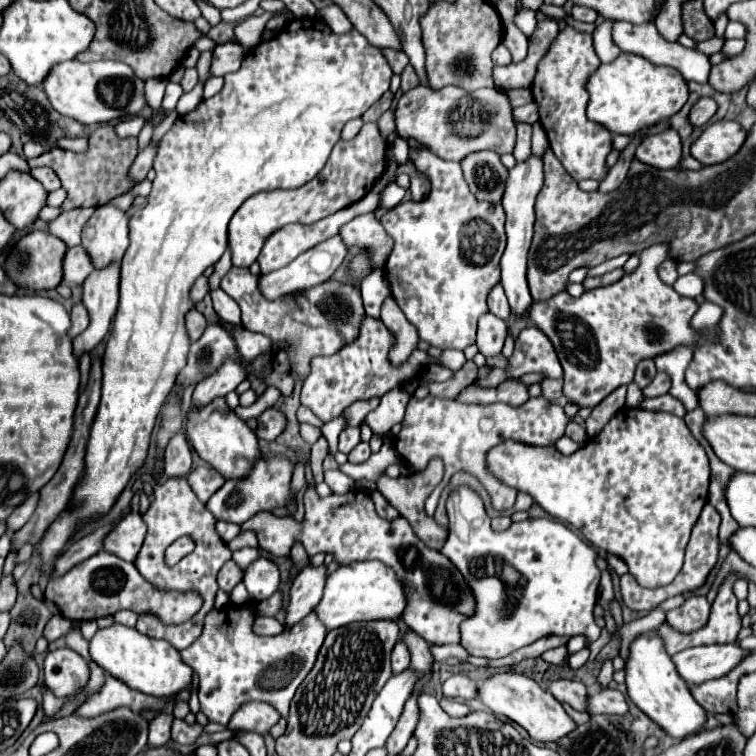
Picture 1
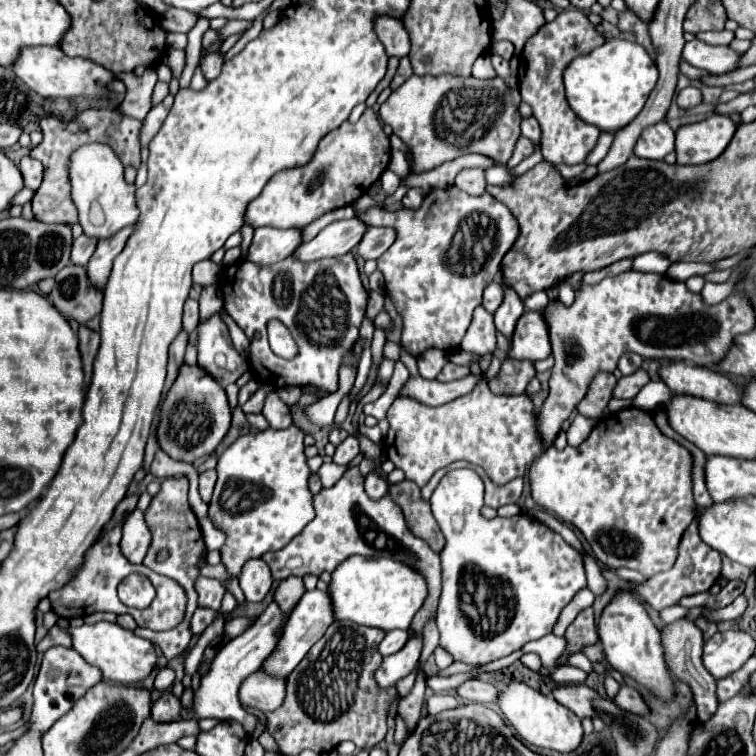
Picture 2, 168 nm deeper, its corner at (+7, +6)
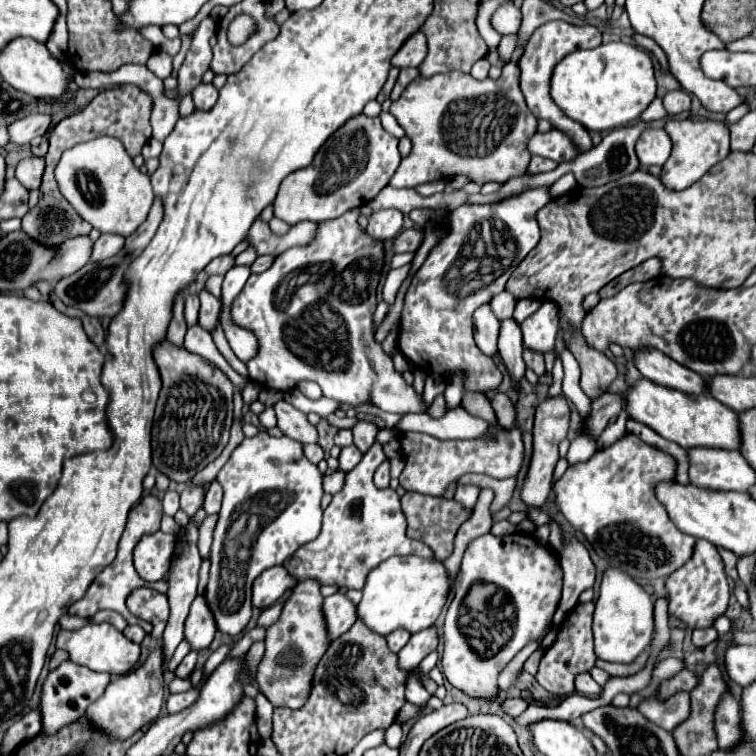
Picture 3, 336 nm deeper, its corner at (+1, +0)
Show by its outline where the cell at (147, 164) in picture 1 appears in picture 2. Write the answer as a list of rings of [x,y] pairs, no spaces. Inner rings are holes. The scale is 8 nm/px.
[[[168,95],[160,105],[152,107],[152,109],[148,111],[146,119],[142,121],[142,131],[140,131],[140,145],[142,145],[142,147],[148,147],[148,145],[152,143],[152,139],[156,137],[156,133],[160,131],[164,119],[166,119],[170,107],[172,107],[172,101],[174,101],[174,97]]]

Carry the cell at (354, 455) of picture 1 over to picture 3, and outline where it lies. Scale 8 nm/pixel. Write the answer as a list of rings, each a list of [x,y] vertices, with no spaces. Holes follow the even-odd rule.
[[[348,445],[348,447],[342,449],[342,453],[338,457],[338,469],[348,473],[350,469],[354,469],[360,463],[360,459],[362,459],[362,453],[358,451],[358,447],[356,445]]]

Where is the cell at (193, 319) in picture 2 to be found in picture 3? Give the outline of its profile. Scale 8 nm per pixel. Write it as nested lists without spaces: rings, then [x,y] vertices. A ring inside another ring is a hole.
[[[186,295],[186,299],[184,299],[184,317],[186,317],[188,325],[194,325],[198,321],[198,309],[200,309],[198,295]]]

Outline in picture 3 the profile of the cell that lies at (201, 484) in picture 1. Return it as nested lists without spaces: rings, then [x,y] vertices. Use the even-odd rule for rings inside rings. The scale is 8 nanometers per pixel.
[[[218,481],[210,483],[210,489],[206,493],[206,501],[204,501],[204,511],[206,515],[218,513],[220,511],[220,503],[222,503],[222,487]]]

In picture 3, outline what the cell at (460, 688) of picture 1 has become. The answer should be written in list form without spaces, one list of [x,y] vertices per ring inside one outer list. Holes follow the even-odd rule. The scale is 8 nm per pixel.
[[[506,699],[504,701],[504,709],[510,717],[518,717],[520,713],[524,713],[528,707],[528,703],[524,699]]]

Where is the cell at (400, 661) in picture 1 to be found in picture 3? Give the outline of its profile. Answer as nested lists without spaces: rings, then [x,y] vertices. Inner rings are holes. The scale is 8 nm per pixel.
[[[396,629],[386,635],[386,643],[388,643],[390,651],[394,651],[394,653],[398,653],[408,643],[408,639],[410,639],[410,631],[406,631],[406,629]]]

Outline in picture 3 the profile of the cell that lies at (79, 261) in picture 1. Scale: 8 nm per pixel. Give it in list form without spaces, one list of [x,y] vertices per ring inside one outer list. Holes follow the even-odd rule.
[[[100,235],[100,239],[94,243],[90,261],[102,261],[114,257],[124,247],[124,241],[126,239],[122,235]]]

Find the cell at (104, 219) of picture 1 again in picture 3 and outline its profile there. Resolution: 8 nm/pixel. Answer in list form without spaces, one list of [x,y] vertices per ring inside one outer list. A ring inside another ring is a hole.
[[[98,137],[68,149],[56,167],[56,181],[82,219],[100,233],[132,235],[146,221],[154,201],[150,177],[132,163],[132,157],[114,137]]]

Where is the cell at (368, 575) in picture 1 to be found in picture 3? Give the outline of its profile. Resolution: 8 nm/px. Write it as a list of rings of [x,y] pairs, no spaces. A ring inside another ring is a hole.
[[[414,555],[390,557],[370,571],[362,589],[364,597],[358,605],[358,617],[378,635],[388,635],[398,627],[416,633],[434,625],[448,599],[448,589],[448,571],[440,561]]]

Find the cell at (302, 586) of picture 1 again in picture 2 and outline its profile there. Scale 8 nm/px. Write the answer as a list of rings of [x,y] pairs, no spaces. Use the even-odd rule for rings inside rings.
[[[272,601],[266,607],[266,611],[256,619],[256,623],[248,631],[244,631],[242,635],[230,639],[216,653],[216,657],[212,661],[212,669],[208,671],[208,677],[204,677],[200,681],[200,687],[194,693],[194,713],[190,715],[188,711],[182,709],[180,719],[196,719],[196,721],[200,721],[200,719],[206,719],[206,717],[214,717],[214,719],[220,719],[220,721],[238,721],[244,727],[244,731],[248,735],[252,735],[256,731],[258,717],[242,709],[242,705],[238,703],[238,689],[240,689],[240,683],[248,675],[252,675],[252,673],[256,673],[260,669],[264,657],[268,657],[268,653],[272,653],[272,649],[278,645],[280,633],[282,633],[280,629],[286,627],[288,617],[290,617],[290,613],[284,613],[280,609],[280,605],[276,601]]]

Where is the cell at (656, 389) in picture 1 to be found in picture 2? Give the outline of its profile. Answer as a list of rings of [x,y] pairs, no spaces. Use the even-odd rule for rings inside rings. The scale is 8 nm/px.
[[[638,369],[636,373],[618,379],[618,385],[616,385],[616,389],[614,389],[614,397],[620,397],[620,399],[632,399],[632,397],[638,395],[638,391],[640,391],[648,381],[650,381],[648,371]]]

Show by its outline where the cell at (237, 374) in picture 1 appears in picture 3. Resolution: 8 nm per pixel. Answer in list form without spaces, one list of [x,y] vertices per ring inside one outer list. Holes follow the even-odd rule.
[[[202,289],[202,291],[200,291],[198,323],[200,323],[204,329],[212,331],[212,327],[214,327],[214,323],[216,323],[216,319],[218,319],[218,311],[220,311],[220,301],[218,301],[212,293],[208,293],[206,289]]]

